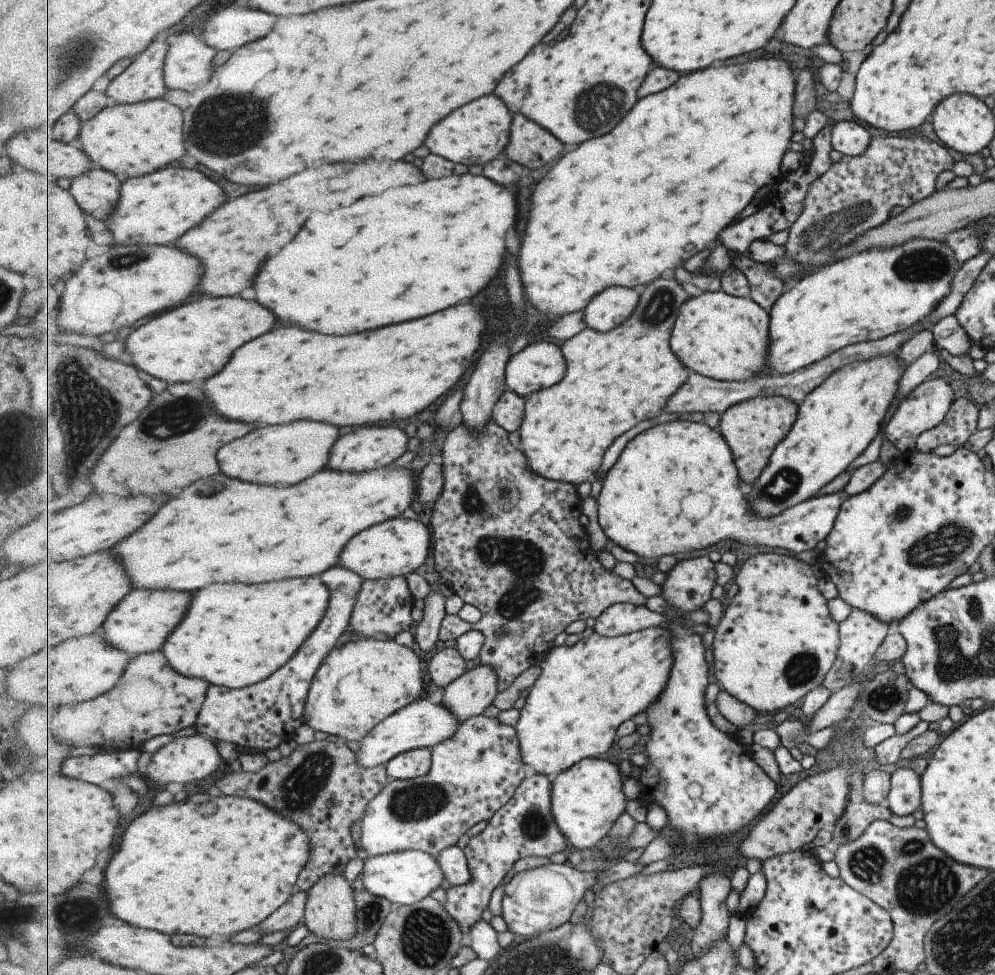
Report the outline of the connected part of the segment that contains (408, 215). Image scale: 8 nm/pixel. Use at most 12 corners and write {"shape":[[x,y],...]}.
{"shape":[[469,173],[331,214],[255,300],[333,336],[497,276],[515,196]]}

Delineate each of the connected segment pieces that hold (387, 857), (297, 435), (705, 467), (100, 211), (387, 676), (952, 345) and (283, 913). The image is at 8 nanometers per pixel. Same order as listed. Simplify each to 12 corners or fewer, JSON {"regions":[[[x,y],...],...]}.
{"regions":[[[433,854],[368,857],[363,883],[394,905],[415,905],[441,888]],[[309,420],[223,446],[221,472],[293,486],[325,468],[341,430]],[[705,423],[638,434],[597,498],[647,559],[721,540],[813,550],[843,492],[759,518]],[[94,167],[67,186],[83,210],[106,223],[123,181]],[[395,640],[331,651],[305,706],[362,743],[421,699],[421,658]],[[954,314],[929,329],[933,345],[967,356],[974,344]],[[296,891],[267,921],[263,935],[288,934],[304,922],[307,891]]]}

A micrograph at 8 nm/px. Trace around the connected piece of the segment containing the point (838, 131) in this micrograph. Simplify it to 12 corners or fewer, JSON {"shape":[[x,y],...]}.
{"shape":[[836,122],[832,149],[859,156],[871,136],[857,122]]}

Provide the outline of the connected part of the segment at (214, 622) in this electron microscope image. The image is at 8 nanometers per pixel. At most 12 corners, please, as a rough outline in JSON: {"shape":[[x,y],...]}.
{"shape":[[320,575],[213,584],[163,646],[173,668],[242,689],[312,636]]}

